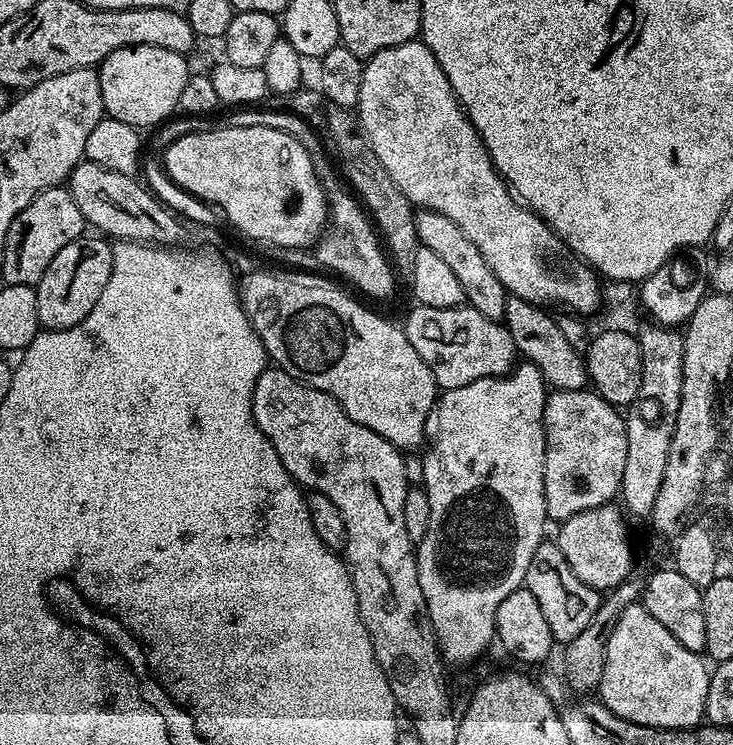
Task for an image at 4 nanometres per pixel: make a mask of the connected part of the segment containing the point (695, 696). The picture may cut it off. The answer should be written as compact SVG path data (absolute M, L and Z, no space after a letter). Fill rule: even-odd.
M643 603L631 604L629 608L622 610L622 618L618 618L618 626L614 626L614 630L610 634L610 642L606 642L606 666L602 670L602 682L598 689L599 699L618 718L626 718L630 722L642 726L679 729L697 727L705 719L704 707L706 706L706 690L710 675L709 665L704 665L703 659L705 660L705 657L701 653L686 650L686 646L682 646L682 642L678 642L678 638L674 638L674 634L670 634L670 630L666 630L666 626L662 626L662 622L658 622L658 618L654 618L654 614L650 614L650 610L646 610Z

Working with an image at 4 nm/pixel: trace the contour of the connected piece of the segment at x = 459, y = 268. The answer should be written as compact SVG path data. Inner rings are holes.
M420 210L416 212L416 233L420 239L419 247L434 250L438 258L443 258L450 265L450 270L457 276L458 282L462 282L462 290L471 307L479 308L482 314L486 314L492 320L500 320L508 301L506 289L502 282L498 282L490 266L486 266L482 250L478 250L478 246L474 246L474 242L470 242L470 238L462 234L462 229L451 218L446 218L446 214ZM484 299L488 299L488 304L484 304Z

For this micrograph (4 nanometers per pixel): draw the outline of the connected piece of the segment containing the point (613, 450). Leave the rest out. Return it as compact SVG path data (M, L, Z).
M594 390L549 391L544 411L544 501L553 521L569 520L574 514L582 514L582 510L594 510L603 504L613 503L619 497L622 470L626 470L628 430L625 417L616 412L619 412L617 405L606 402Z

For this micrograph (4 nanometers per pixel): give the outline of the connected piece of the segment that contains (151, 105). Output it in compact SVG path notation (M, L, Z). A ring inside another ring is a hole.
M126 46L122 50L114 50L98 65L101 96L104 111L111 119L126 122L137 130L145 130L153 124L159 126L179 109L182 98L182 86L186 86L190 69L181 53L174 50L162 50L162 46Z

